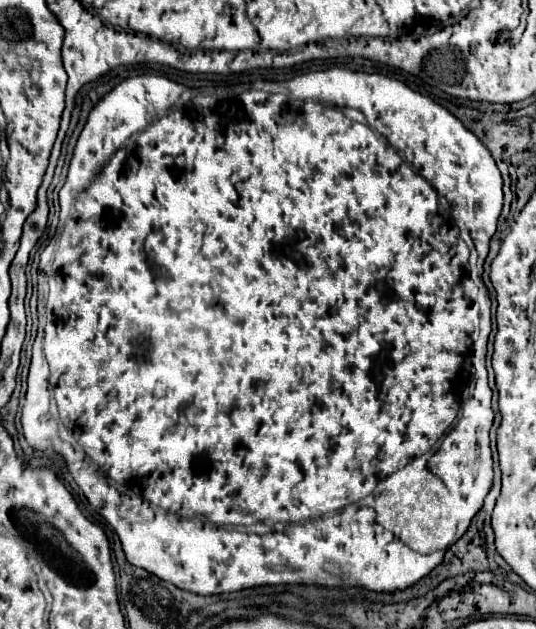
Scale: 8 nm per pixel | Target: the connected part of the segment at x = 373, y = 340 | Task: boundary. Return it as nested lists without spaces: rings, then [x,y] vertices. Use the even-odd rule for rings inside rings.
[[[335,67],[335,69],[327,69],[327,71],[315,71],[315,73],[305,73],[305,74],[303,74],[303,75],[299,75],[299,77],[294,77],[294,78],[292,78],[292,79],[290,79],[290,80],[287,80],[287,81],[278,81],[278,82],[277,82],[277,81],[266,81],[266,82],[265,82],[265,83],[264,83],[264,84],[263,84],[263,88],[262,88],[262,90],[263,90],[263,93],[261,93],[261,91],[257,91],[257,93],[243,93],[243,95],[241,95],[241,101],[239,101],[239,103],[237,103],[237,101],[235,101],[235,103],[231,103],[231,101],[221,101],[221,99],[217,99],[217,97],[211,97],[211,95],[199,95],[199,97],[195,97],[195,99],[191,99],[191,101],[189,101],[189,103],[187,103],[187,105],[183,105],[183,107],[181,107],[181,104],[180,104],[180,102],[179,102],[179,95],[181,95],[181,94],[182,94],[182,93],[183,93],[183,92],[184,92],[184,91],[186,91],[186,90],[187,90],[187,89],[188,89],[188,88],[187,88],[187,87],[186,87],[186,86],[185,86],[185,85],[183,85],[183,84],[180,84],[180,83],[177,83],[177,82],[176,82],[176,83],[173,83],[173,81],[169,81],[169,79],[165,79],[165,77],[157,77],[157,75],[137,75],[137,77],[129,77],[129,79],[125,79],[125,81],[123,81],[123,83],[119,83],[119,85],[117,85],[117,87],[115,87],[115,89],[113,89],[113,91],[109,91],[109,93],[107,93],[107,95],[105,95],[105,97],[103,97],[103,99],[101,99],[101,101],[99,101],[99,103],[97,103],[97,105],[95,105],[95,107],[93,107],[93,109],[91,109],[91,113],[89,113],[89,119],[87,119],[87,123],[85,123],[85,127],[83,127],[83,131],[81,131],[81,135],[79,135],[79,139],[77,139],[77,145],[75,145],[75,151],[73,151],[73,159],[71,159],[71,165],[69,165],[69,171],[67,171],[67,177],[65,177],[65,185],[63,185],[63,187],[61,187],[61,190],[60,190],[60,191],[59,191],[59,204],[60,204],[60,215],[59,215],[59,224],[58,224],[58,226],[57,226],[57,230],[56,230],[56,233],[55,233],[55,235],[54,235],[54,236],[53,236],[53,237],[52,237],[52,238],[51,238],[51,240],[50,240],[50,242],[49,242],[49,244],[48,244],[48,245],[47,245],[47,247],[46,247],[46,248],[45,248],[45,249],[44,249],[44,251],[43,251],[43,252],[42,252],[42,254],[41,254],[41,256],[40,256],[40,261],[39,261],[39,264],[38,264],[38,301],[37,301],[37,311],[38,311],[38,320],[39,320],[39,322],[46,322],[46,321],[47,321],[47,323],[40,323],[40,324],[39,324],[39,327],[38,327],[38,331],[37,331],[37,336],[36,336],[36,338],[35,338],[35,343],[33,343],[33,359],[31,359],[31,367],[29,367],[29,377],[27,377],[27,395],[25,395],[25,407],[23,407],[23,411],[21,411],[21,425],[23,425],[23,435],[25,435],[25,439],[27,439],[27,443],[29,443],[29,447],[31,447],[31,449],[39,449],[39,451],[45,451],[45,449],[53,449],[53,451],[57,451],[57,453],[59,453],[59,455],[63,455],[63,459],[65,459],[65,463],[67,463],[67,469],[69,469],[69,473],[71,473],[71,477],[73,477],[73,479],[75,479],[75,481],[77,481],[77,485],[79,485],[79,487],[81,487],[81,489],[83,489],[83,493],[85,493],[85,495],[87,495],[87,501],[89,501],[89,505],[91,505],[91,507],[93,507],[93,509],[95,509],[95,511],[97,511],[97,513],[99,513],[99,515],[101,515],[101,517],[103,517],[103,519],[105,519],[105,521],[107,521],[107,523],[109,523],[109,527],[111,527],[111,529],[113,529],[113,531],[115,531],[115,533],[117,533],[117,535],[119,535],[119,539],[121,539],[121,545],[123,545],[123,551],[125,551],[125,557],[127,557],[127,561],[129,561],[129,563],[131,563],[131,565],[137,565],[137,567],[143,567],[143,569],[147,569],[147,571],[151,571],[151,573],[155,573],[155,575],[157,575],[157,577],[159,577],[159,579],[163,579],[163,581],[169,581],[169,583],[173,583],[173,585],[177,585],[177,587],[181,587],[181,589],[185,589],[185,591],[193,591],[193,593],[199,593],[199,595],[211,595],[211,593],[231,593],[231,591],[239,591],[239,589],[249,589],[249,588],[254,588],[254,587],[257,587],[257,585],[279,585],[279,583],[315,583],[315,585],[327,585],[327,587],[343,587],[343,585],[345,585],[345,587],[349,587],[349,585],[363,585],[363,587],[365,587],[365,589],[369,589],[369,591],[397,591],[397,589],[407,589],[407,587],[409,587],[409,585],[413,585],[413,583],[415,583],[415,581],[419,581],[419,579],[421,579],[421,577],[425,577],[425,575],[427,575],[427,573],[431,573],[431,569],[433,569],[433,567],[435,567],[435,565],[439,565],[439,563],[441,563],[441,561],[443,561],[443,551],[445,551],[445,549],[449,549],[449,547],[451,547],[451,545],[453,545],[453,543],[455,543],[455,541],[457,541],[457,540],[458,540],[458,539],[459,539],[459,538],[460,538],[460,537],[461,537],[461,536],[462,536],[462,535],[463,535],[463,534],[464,534],[464,533],[465,533],[465,531],[467,531],[467,527],[469,527],[469,521],[471,521],[471,519],[473,519],[473,515],[475,515],[475,513],[477,513],[477,511],[479,511],[479,509],[481,509],[481,505],[483,505],[483,499],[485,499],[485,495],[487,495],[487,491],[489,491],[489,489],[491,489],[491,479],[493,479],[493,461],[491,461],[491,447],[489,447],[489,431],[491,431],[491,425],[493,425],[493,417],[495,417],[495,413],[493,413],[493,409],[491,409],[491,395],[493,395],[493,393],[491,393],[491,389],[489,389],[489,385],[488,385],[488,372],[487,372],[487,369],[486,369],[486,361],[485,361],[485,358],[486,358],[486,353],[487,353],[487,342],[488,342],[488,337],[489,337],[489,334],[490,334],[490,332],[491,332],[491,313],[490,313],[490,307],[491,307],[491,301],[490,301],[490,298],[489,298],[489,294],[488,294],[488,290],[487,290],[487,288],[486,288],[486,287],[485,287],[485,285],[484,285],[484,283],[483,283],[483,280],[482,280],[482,277],[481,277],[481,276],[482,276],[482,273],[483,273],[483,264],[484,264],[484,261],[485,261],[485,259],[486,259],[486,257],[487,257],[487,251],[489,251],[489,239],[491,239],[491,237],[493,237],[493,233],[495,233],[495,229],[497,229],[497,221],[499,221],[499,215],[501,215],[501,203],[503,203],[503,191],[501,191],[501,185],[503,185],[503,179],[501,179],[501,173],[499,173],[499,169],[497,169],[497,165],[495,165],[495,159],[493,159],[493,157],[491,157],[491,153],[489,153],[489,151],[487,151],[487,147],[485,147],[485,145],[483,145],[483,143],[481,143],[481,139],[479,139],[479,137],[477,137],[477,135],[475,135],[475,133],[471,133],[471,131],[469,131],[469,129],[467,129],[467,127],[465,127],[465,125],[463,125],[463,123],[461,123],[461,121],[459,121],[459,119],[457,119],[457,117],[455,117],[455,115],[451,115],[451,113],[449,113],[449,111],[447,111],[447,109],[445,109],[445,107],[441,107],[441,105],[439,105],[439,103],[435,103],[435,101],[433,101],[433,99],[429,99],[429,97],[425,97],[425,95],[421,95],[421,93],[417,93],[417,91],[413,91],[413,89],[409,89],[409,87],[407,87],[407,85],[405,85],[405,83],[401,83],[401,81],[397,81],[397,79],[391,79],[391,77],[385,77],[385,75],[377,75],[377,73],[373,73],[373,75],[369,75],[369,73],[359,73],[359,71],[351,71],[351,69],[343,69],[343,67]],[[97,343],[103,343],[103,349],[97,349]],[[431,367],[437,367],[437,375],[431,375]],[[461,405],[463,405],[463,413],[461,413],[461,417],[459,417],[459,421],[457,421],[457,425],[455,425],[455,427],[453,427],[453,429],[451,429],[451,431],[449,431],[449,435],[447,435],[447,437],[445,437],[445,439],[443,439],[443,443],[441,443],[441,447],[439,447],[439,449],[437,449],[437,453],[435,453],[435,455],[431,455],[431,459],[429,459],[429,463],[427,463],[427,455],[423,455],[423,453],[427,453],[427,451],[429,451],[429,449],[431,449],[431,447],[433,447],[433,445],[435,445],[435,441],[437,441],[437,439],[439,439],[439,437],[441,437],[441,435],[443,435],[443,433],[445,433],[445,431],[447,431],[447,429],[449,429],[449,425],[451,425],[451,423],[453,423],[453,421],[455,421],[455,417],[457,417],[457,413],[459,413],[459,409],[461,409]],[[77,450],[83,450],[83,451],[85,451],[85,452],[84,452],[84,453],[87,453],[87,456],[86,456],[86,455],[83,455],[83,457],[81,457],[81,455],[77,455],[77,453],[75,453],[75,451],[77,451]],[[327,563],[337,563],[337,565],[341,565],[341,569],[343,569],[343,577],[337,577],[337,579],[335,579],[335,575],[333,575],[333,573],[329,573],[329,571],[327,571],[327,569],[325,569],[325,565],[327,565]]]

